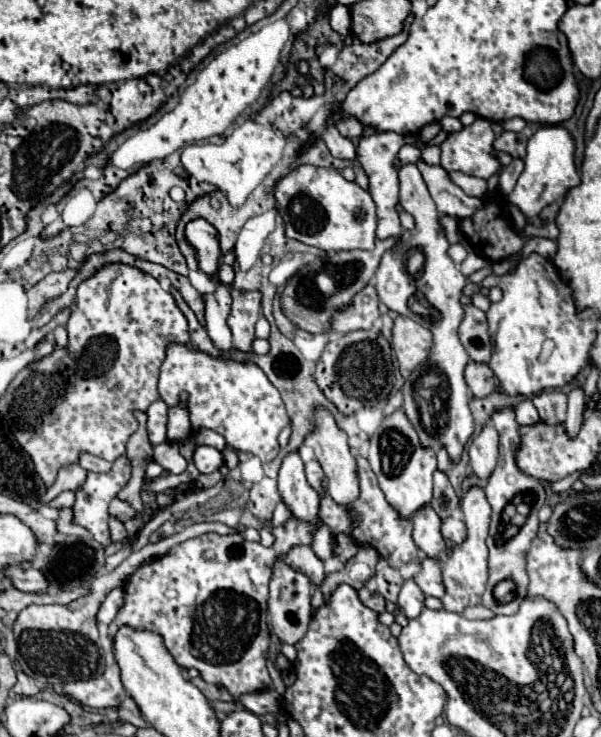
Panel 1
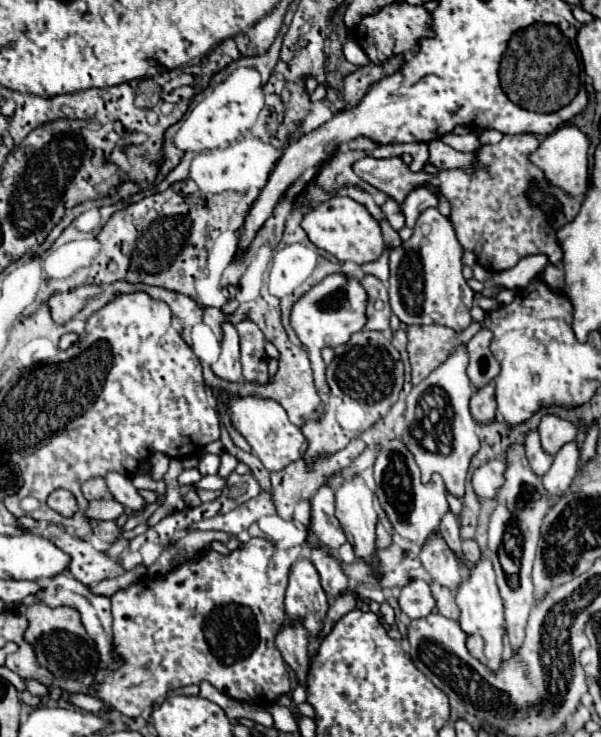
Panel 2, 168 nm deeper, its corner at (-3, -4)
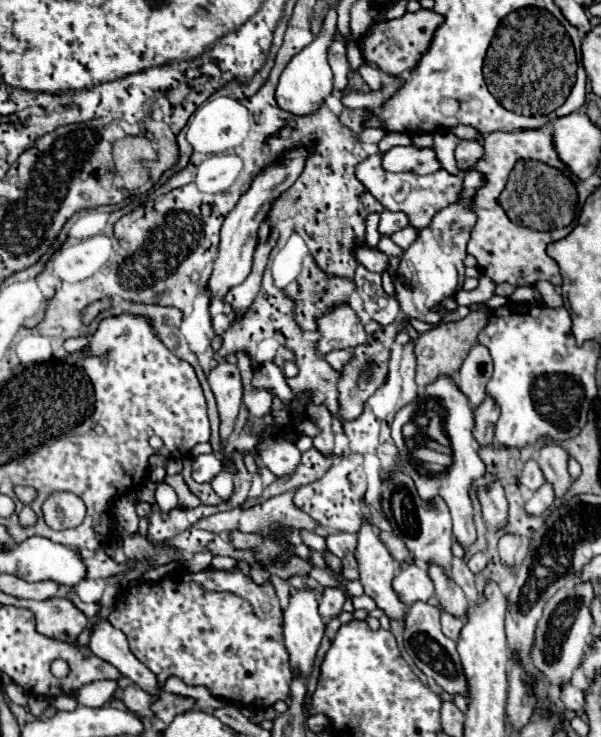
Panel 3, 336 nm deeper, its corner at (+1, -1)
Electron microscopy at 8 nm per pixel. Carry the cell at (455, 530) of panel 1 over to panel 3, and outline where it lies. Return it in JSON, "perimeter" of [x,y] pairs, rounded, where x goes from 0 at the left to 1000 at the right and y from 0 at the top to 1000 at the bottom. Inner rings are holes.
{"perimeter":[[[792,749],[792,752],[782,754],[782,760],[779,760],[779,771],[782,771],[789,779],[799,776],[809,765],[812,765],[812,757],[809,757],[805,749]]]}

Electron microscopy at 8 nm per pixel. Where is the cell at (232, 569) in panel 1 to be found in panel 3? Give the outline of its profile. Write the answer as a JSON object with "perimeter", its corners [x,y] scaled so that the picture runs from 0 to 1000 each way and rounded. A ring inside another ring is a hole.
{"perimeter":[[[396,760],[396,768],[386,773],[359,773],[353,768],[333,776],[296,773],[263,790],[230,790],[210,798],[196,811],[180,841],[210,860],[220,887],[260,915],[266,934],[283,917],[293,917],[313,931],[336,928],[359,947],[423,963],[449,961],[459,950],[483,944],[479,925],[486,923],[486,906],[469,868],[469,825],[463,806],[449,787],[426,792],[416,782],[416,765],[406,760]],[[439,820],[449,820],[446,830],[439,830]]]}

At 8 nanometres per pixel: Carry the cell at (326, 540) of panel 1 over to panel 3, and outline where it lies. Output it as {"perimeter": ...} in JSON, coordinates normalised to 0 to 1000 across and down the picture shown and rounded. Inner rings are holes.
{"perimeter":[[[539,798],[536,806],[532,806],[532,814],[529,814],[536,841],[546,844],[549,839],[562,836],[569,830],[572,814],[576,814],[576,809],[572,809],[572,803],[566,798]]]}

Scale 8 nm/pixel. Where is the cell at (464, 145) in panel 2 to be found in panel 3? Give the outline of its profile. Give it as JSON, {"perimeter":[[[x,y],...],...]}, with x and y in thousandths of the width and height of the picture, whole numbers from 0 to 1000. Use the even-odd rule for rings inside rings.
{"perimeter":[[[765,190],[755,212],[759,212],[759,220],[762,220],[765,231],[785,228],[792,223],[792,217],[802,212],[802,195],[789,193],[789,190]]]}

